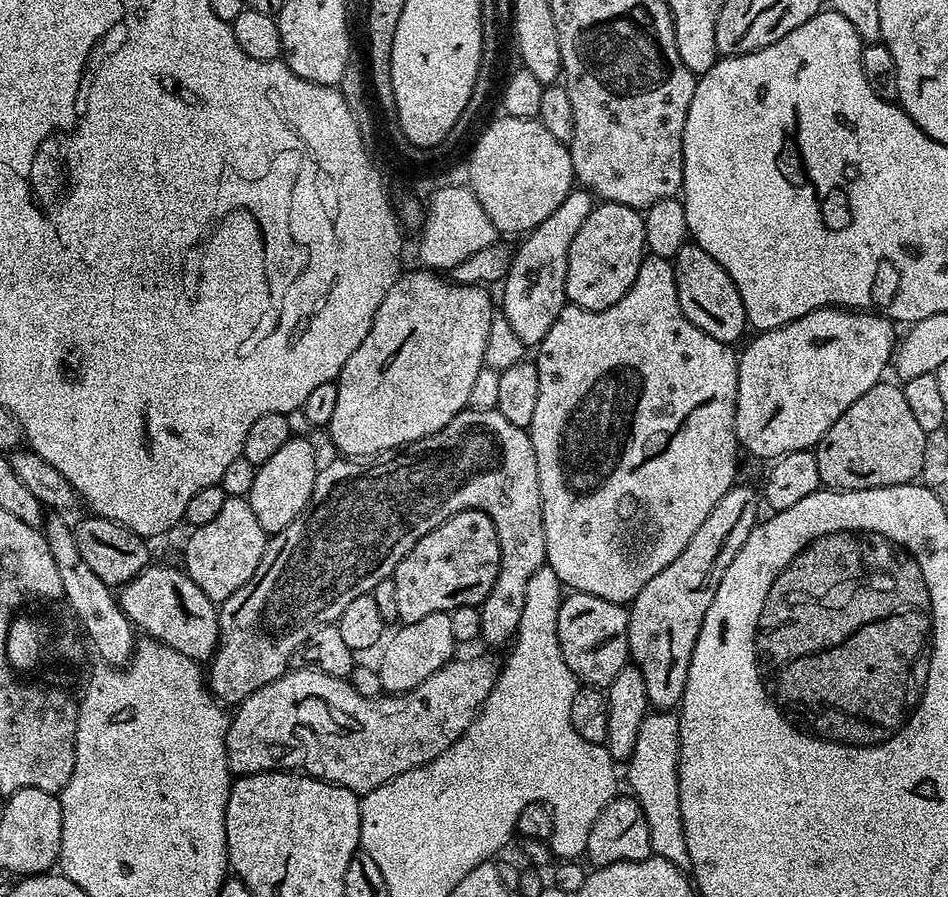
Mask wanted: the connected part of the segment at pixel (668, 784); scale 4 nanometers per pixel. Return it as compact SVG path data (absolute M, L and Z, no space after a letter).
M652 710L645 716L638 730L634 754L626 762L631 795L646 814L650 826L652 851L674 862L674 866L691 869L690 854L686 850L686 834L682 826L682 806L678 802L678 766L680 765L680 717L672 710Z

